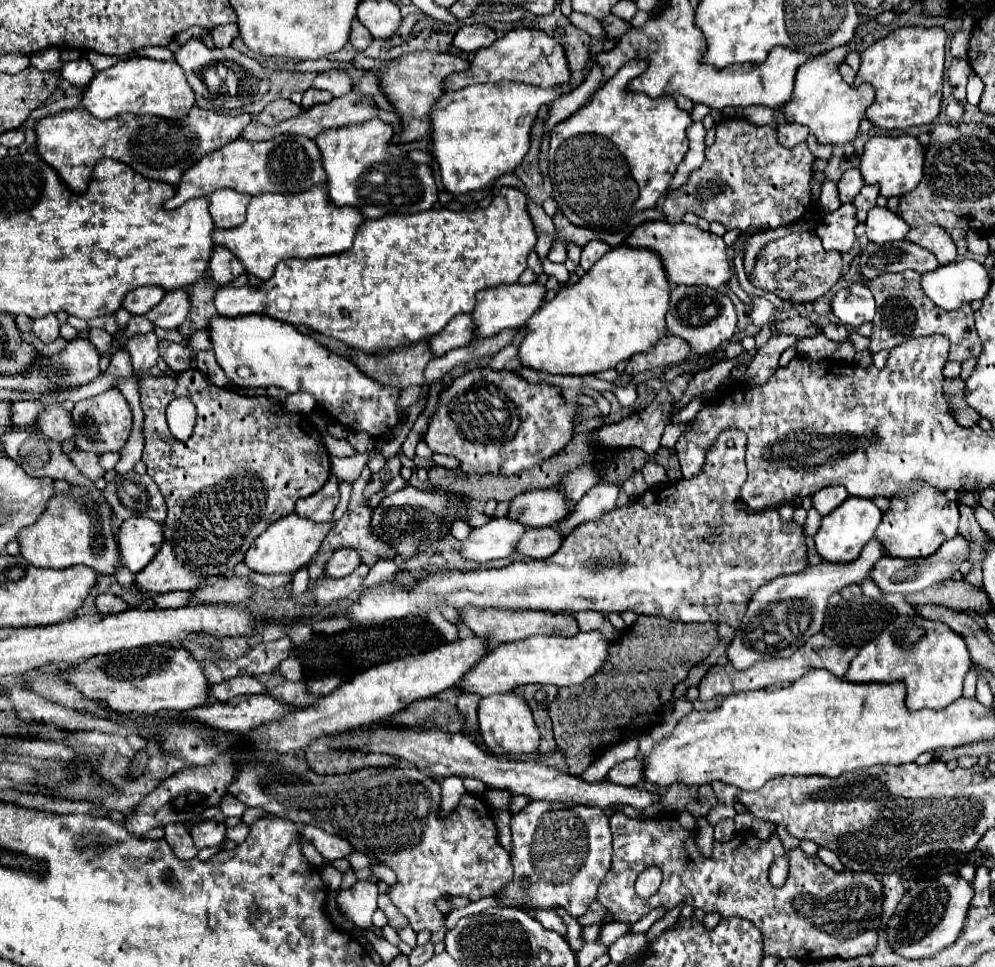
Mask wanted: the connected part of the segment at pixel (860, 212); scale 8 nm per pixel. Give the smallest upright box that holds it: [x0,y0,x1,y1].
[854,185,878,223]

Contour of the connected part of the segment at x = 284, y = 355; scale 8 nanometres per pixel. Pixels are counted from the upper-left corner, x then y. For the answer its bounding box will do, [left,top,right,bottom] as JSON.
[210,317,402,441]

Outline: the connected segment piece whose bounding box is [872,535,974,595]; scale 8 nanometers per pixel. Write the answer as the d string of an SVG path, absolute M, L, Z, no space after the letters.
M956 535L940 545L940 549L932 557L920 557L920 559L900 559L900 557L884 557L884 561L876 563L876 573L872 573L872 581L884 591L884 593L902 593L910 595L916 591L922 591L934 583L948 581L952 575L960 569L964 561L968 561L968 555L974 547L972 539L966 539L962 535Z

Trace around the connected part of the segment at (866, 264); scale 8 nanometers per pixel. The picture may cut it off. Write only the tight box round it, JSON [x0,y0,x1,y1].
[860,241,940,279]

